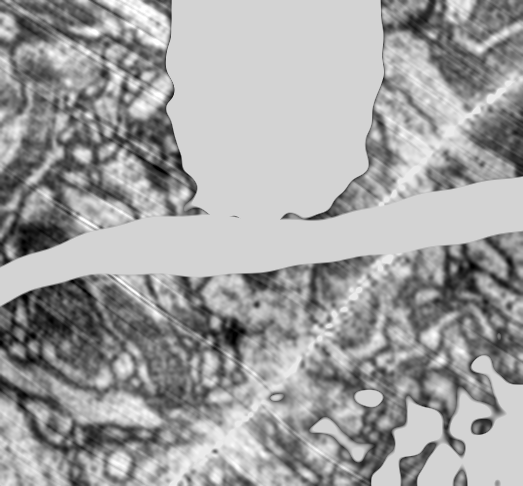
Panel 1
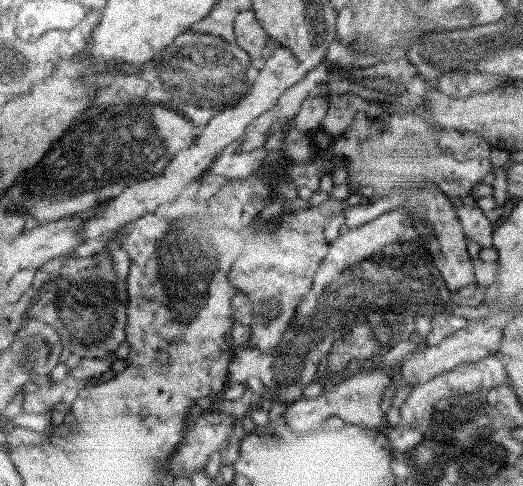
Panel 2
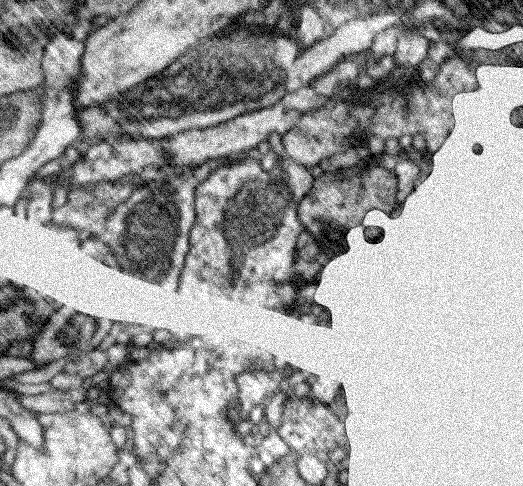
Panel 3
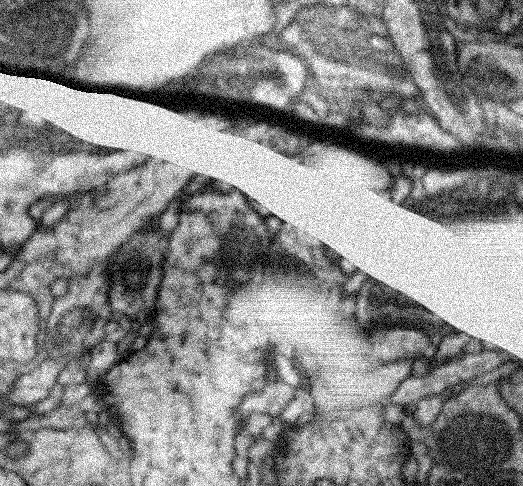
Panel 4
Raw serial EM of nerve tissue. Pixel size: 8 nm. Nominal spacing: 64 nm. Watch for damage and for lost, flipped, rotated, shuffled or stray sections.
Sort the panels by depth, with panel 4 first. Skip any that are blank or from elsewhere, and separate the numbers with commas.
4, 3, 2, 1

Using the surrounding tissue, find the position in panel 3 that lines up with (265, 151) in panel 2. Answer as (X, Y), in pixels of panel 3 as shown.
(355, 92)

